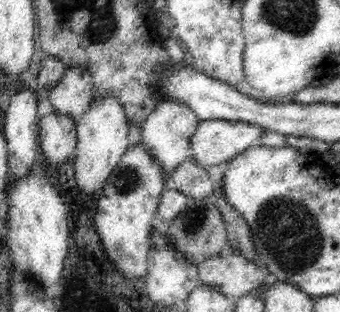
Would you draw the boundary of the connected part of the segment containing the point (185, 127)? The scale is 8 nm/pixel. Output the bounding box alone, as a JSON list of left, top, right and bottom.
[142,97,200,182]

